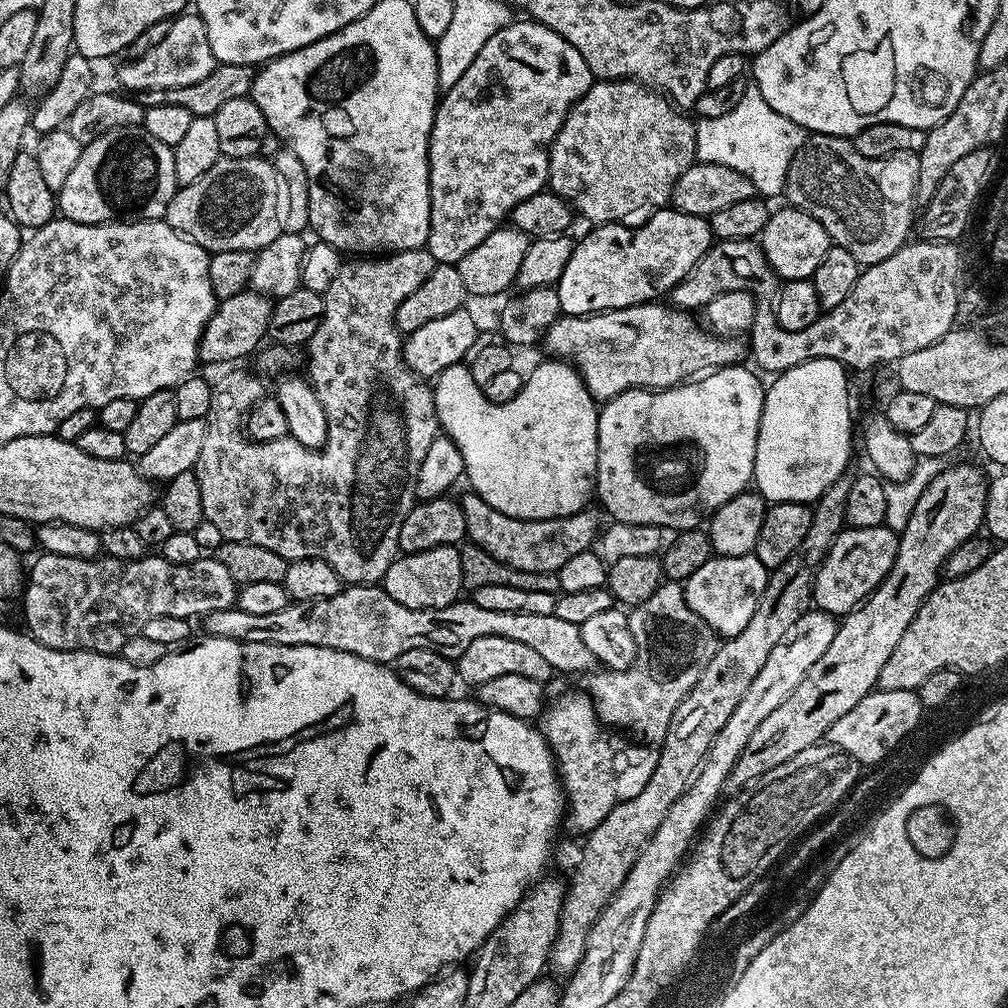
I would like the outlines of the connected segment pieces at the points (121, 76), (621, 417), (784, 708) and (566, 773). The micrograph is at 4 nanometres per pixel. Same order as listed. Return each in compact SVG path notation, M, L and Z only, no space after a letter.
M181 14L175 17L170 30L166 33L166 38L162 38L158 46L146 50L146 54L129 59L127 62L129 64L124 64L117 70L116 80L121 84L119 87L128 94L194 86L194 82L202 82L206 74L214 71L218 63L214 58L214 50L210 50L210 34L206 34L206 26L202 18L195 14Z
M734 362L728 368L718 368L699 378L693 378L682 384L664 386L659 390L653 390L648 386L629 386L625 392L615 393L611 400L603 401L598 418L598 470L595 495L598 500L600 496L599 507L605 513L608 511L613 521L622 524L653 524L665 530L698 528L723 504L730 502L730 498L745 491L753 483L754 454L758 446L758 426L762 418L766 388L763 383L760 385L761 377L751 367L743 368L742 365L743 363Z
M952 464L941 467L940 472L922 490L918 498L918 506L914 506L914 514L910 514L910 522L906 522L903 532L899 533L900 545L894 558L894 566L886 574L886 578L873 592L852 609L837 623L834 642L830 642L826 654L806 670L802 682L798 682L798 690L778 706L778 710L771 712L750 734L750 742L742 750L738 762L734 762L734 770L728 775L727 787L732 790L743 790L749 784L755 784L764 780L766 770L774 770L774 766L782 766L794 754L802 754L810 746L821 743L827 737L830 726L842 718L849 710L854 710L866 694L870 694L878 685L878 674L882 674L882 666L890 659L890 653L894 651L894 646L898 646L898 641L902 634L906 634L906 626L914 622L914 614L922 606L922 602L928 597L942 580L944 563L962 542L973 539L981 531L984 523L984 511L986 510L986 494L988 493L989 477L984 476L980 468L975 468L972 464Z
M676 582L661 583L660 588L654 590L654 594L650 594L650 598L646 598L646 602L635 605L627 613L627 617L628 629L636 646L635 662L629 668L593 671L587 677L587 679L589 678L588 684L574 689L573 692L560 692L553 700L551 697L547 701L544 711L538 717L538 727L550 746L552 758L556 762L560 783L564 790L567 827L569 824L574 831L581 832L581 834L592 832L602 822L602 818L606 818L606 814L610 814L610 810L614 810L616 804L622 800L634 798L642 791L642 786L646 786L646 782L650 782L650 774L654 774L654 766L660 757L660 748L664 745L666 734L672 729L672 722L676 719L678 706L686 698L686 694L690 694L690 690L696 685L698 678L702 678L702 670L706 670L706 666L710 666L710 658L714 658L714 654L720 649L722 643L721 637L716 635L715 630L706 622L702 622L702 618L698 618L698 614L694 614L694 610L690 610L684 597L683 587Z

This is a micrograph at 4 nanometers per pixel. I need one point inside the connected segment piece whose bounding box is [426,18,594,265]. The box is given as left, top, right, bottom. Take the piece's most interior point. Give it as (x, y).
(488, 149)

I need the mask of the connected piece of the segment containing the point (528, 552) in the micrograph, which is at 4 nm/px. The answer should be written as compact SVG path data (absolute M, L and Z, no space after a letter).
M474 491L465 492L465 496L459 497L459 502L462 514L466 514L467 539L486 550L490 558L498 558L498 562L506 562L506 566L514 570L556 573L568 559L574 558L574 554L589 551L597 543L602 531L601 513L592 506L583 508L573 516L523 520L502 514L502 510L494 510L490 502Z

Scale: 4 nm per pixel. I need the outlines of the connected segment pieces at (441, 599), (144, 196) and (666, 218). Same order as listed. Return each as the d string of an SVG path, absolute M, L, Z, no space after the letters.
M434 546L421 552L405 552L397 555L396 560L386 570L382 587L394 602L402 602L410 610L430 610L450 606L461 599L464 583L462 582L462 558L460 548L456 546Z
M143 127L119 128L81 147L78 162L58 194L58 212L63 219L83 224L159 220L177 187L172 148L150 138Z
M671 206L649 216L652 217L633 232L627 223L613 222L593 227L589 236L578 240L562 278L554 286L563 315L589 316L592 312L655 301L663 297L663 292L671 293L672 287L694 270L698 258L714 243L705 217L678 212Z

